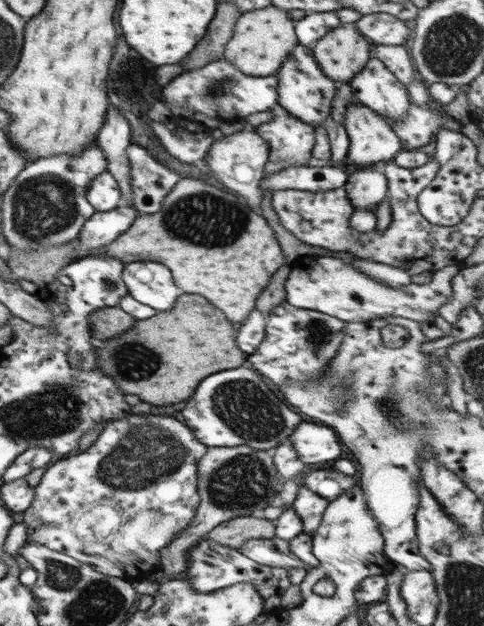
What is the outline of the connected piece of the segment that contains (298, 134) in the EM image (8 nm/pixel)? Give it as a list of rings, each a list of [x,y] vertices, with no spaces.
[[[280,105],[269,111],[273,114],[272,119],[254,128],[268,144],[268,161],[290,162],[293,167],[306,166],[315,139],[313,127],[297,120]]]

